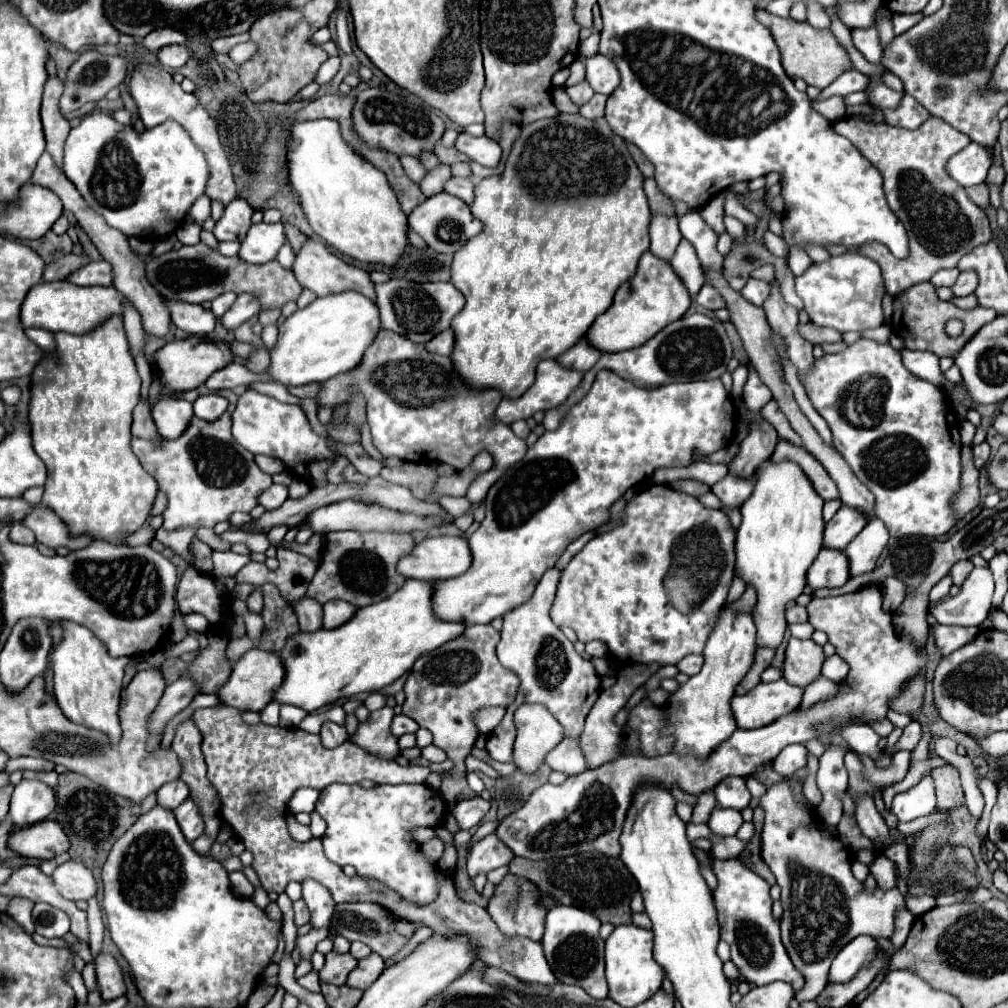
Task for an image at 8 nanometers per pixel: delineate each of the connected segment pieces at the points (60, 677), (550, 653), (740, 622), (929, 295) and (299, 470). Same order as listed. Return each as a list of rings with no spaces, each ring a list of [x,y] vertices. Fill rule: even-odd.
[[[63,622],[63,640],[53,650],[53,682],[55,682],[55,698],[63,714],[73,722],[93,730],[103,732],[111,744],[121,740],[119,726],[119,700],[121,700],[121,680],[123,668],[127,666],[127,658],[113,660],[109,658],[105,646],[85,628],[73,622]]]
[[[549,568],[539,580],[529,602],[509,610],[503,616],[503,630],[501,642],[497,646],[497,656],[505,668],[513,670],[519,676],[521,684],[515,702],[507,706],[503,722],[487,738],[487,752],[497,762],[513,762],[513,712],[521,704],[543,702],[549,708],[549,712],[563,724],[565,736],[579,736],[583,730],[585,716],[599,698],[599,676],[595,674],[593,664],[573,650],[571,640],[549,618],[549,608],[553,604],[559,578],[561,570]]]
[[[725,604],[703,650],[705,664],[699,674],[691,676],[681,688],[671,694],[667,702],[667,712],[669,714],[669,726],[665,728],[665,734],[671,734],[677,738],[673,752],[677,754],[687,754],[693,750],[699,756],[707,756],[719,742],[727,740],[735,730],[733,714],[729,700],[735,694],[735,686],[741,682],[741,678],[749,672],[749,666],[753,666],[755,658],[755,622],[753,616],[743,612],[737,614],[731,604]]]
[[[921,282],[905,292],[893,296],[893,318],[891,318],[891,328],[897,336],[903,338],[905,348],[909,350],[927,350],[937,356],[955,356],[961,346],[987,322],[997,318],[997,312],[991,308],[975,306],[971,310],[961,310],[953,302],[943,302],[935,294],[935,286],[931,282]],[[949,320],[961,320],[963,322],[963,332],[959,336],[949,336],[945,332],[945,324]]]
[[[247,390],[245,394],[239,396],[237,408],[231,414],[231,422],[233,422],[233,428],[231,428],[233,438],[249,452],[279,458],[299,478],[323,480],[323,482],[311,482],[315,488],[329,484],[327,470],[333,466],[333,462],[341,454],[333,450],[323,436],[313,432],[305,412],[299,406],[281,404],[279,400],[265,396],[257,390]]]

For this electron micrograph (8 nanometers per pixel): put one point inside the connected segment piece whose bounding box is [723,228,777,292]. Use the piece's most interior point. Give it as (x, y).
(744, 257)

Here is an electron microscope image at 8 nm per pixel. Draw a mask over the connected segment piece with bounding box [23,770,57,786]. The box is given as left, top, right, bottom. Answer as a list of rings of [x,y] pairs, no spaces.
[[[25,770],[23,772],[25,778],[37,778],[49,786],[55,786],[57,784],[57,772],[31,772],[31,770]]]

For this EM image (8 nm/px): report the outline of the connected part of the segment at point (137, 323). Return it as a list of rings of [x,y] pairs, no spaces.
[[[125,302],[123,304],[123,320],[125,320],[125,334],[127,334],[127,340],[129,340],[129,346],[131,346],[131,354],[133,354],[133,360],[137,364],[137,370],[139,370],[139,376],[143,378],[143,386],[141,386],[141,398],[145,402],[149,402],[149,386],[151,386],[151,366],[145,358],[145,330],[141,326],[141,316],[137,314],[135,306],[131,302]]]

